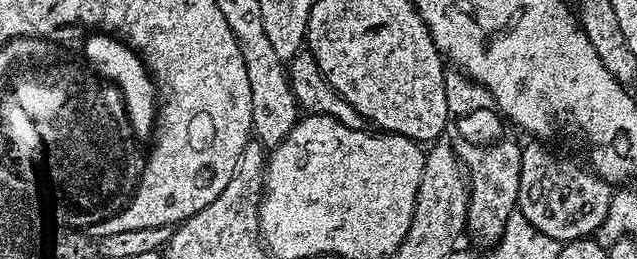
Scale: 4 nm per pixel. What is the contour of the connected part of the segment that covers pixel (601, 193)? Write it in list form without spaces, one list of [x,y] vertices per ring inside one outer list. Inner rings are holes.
[[[529,142],[521,149],[521,177],[519,178],[519,198],[517,199],[519,211],[526,222],[537,232],[542,232],[549,238],[560,242],[566,240],[584,240],[592,237],[607,218],[607,210],[611,206],[614,185],[608,184],[602,176],[597,175],[592,167],[580,168],[561,156],[556,156],[549,148],[544,148],[544,143]]]

